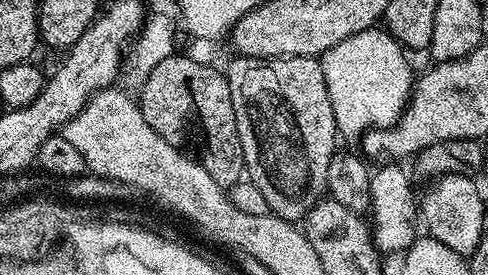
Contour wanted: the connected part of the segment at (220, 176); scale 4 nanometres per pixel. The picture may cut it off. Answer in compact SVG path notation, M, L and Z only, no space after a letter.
M174 52L170 57L160 60L158 64L145 75L146 84L142 88L140 105L144 112L144 120L164 140L172 143L179 141L178 137L189 128L190 122L198 129L202 137L202 155L200 161L203 168L223 188L235 186L243 181L246 161L240 144L240 132L236 128L236 112L232 108L232 92L221 69L213 70L194 58L185 58L180 52Z

